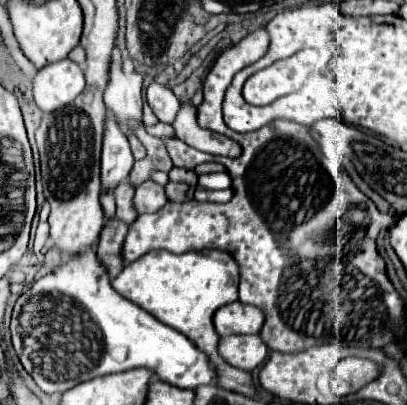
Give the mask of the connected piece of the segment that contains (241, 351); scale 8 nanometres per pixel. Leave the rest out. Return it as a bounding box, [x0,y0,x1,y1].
[219,335,269,371]

